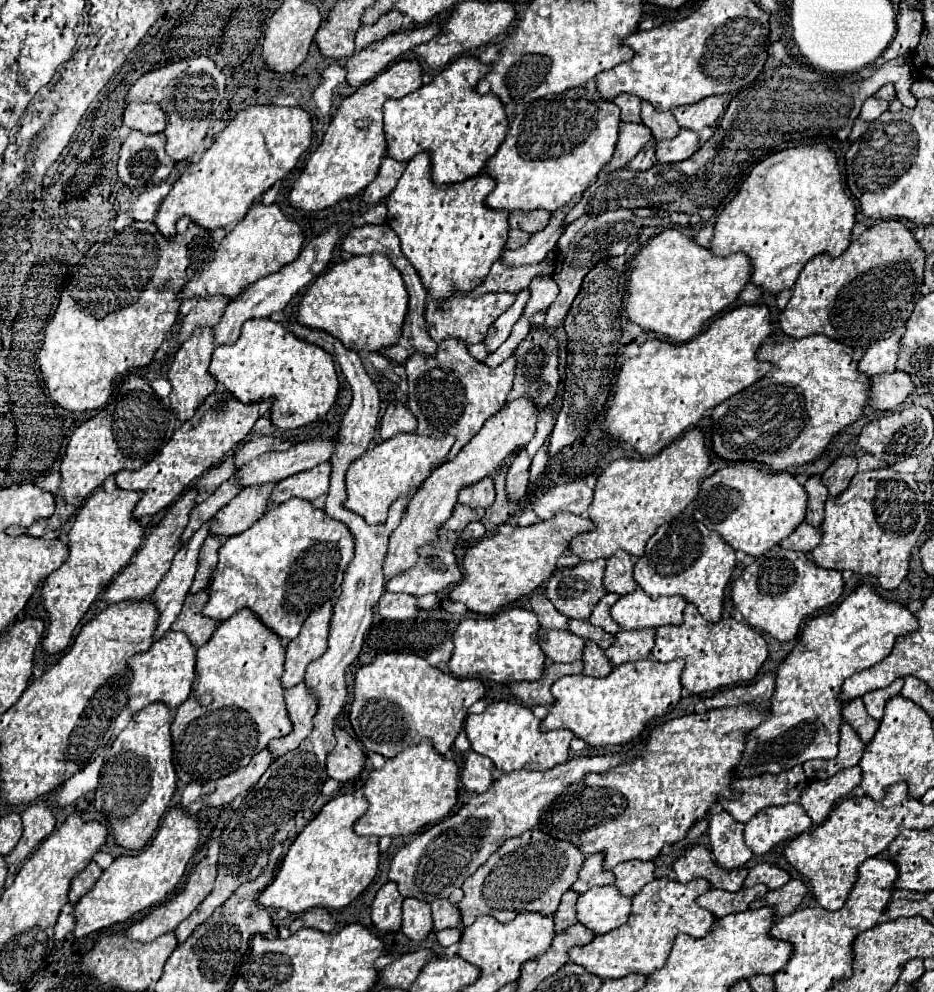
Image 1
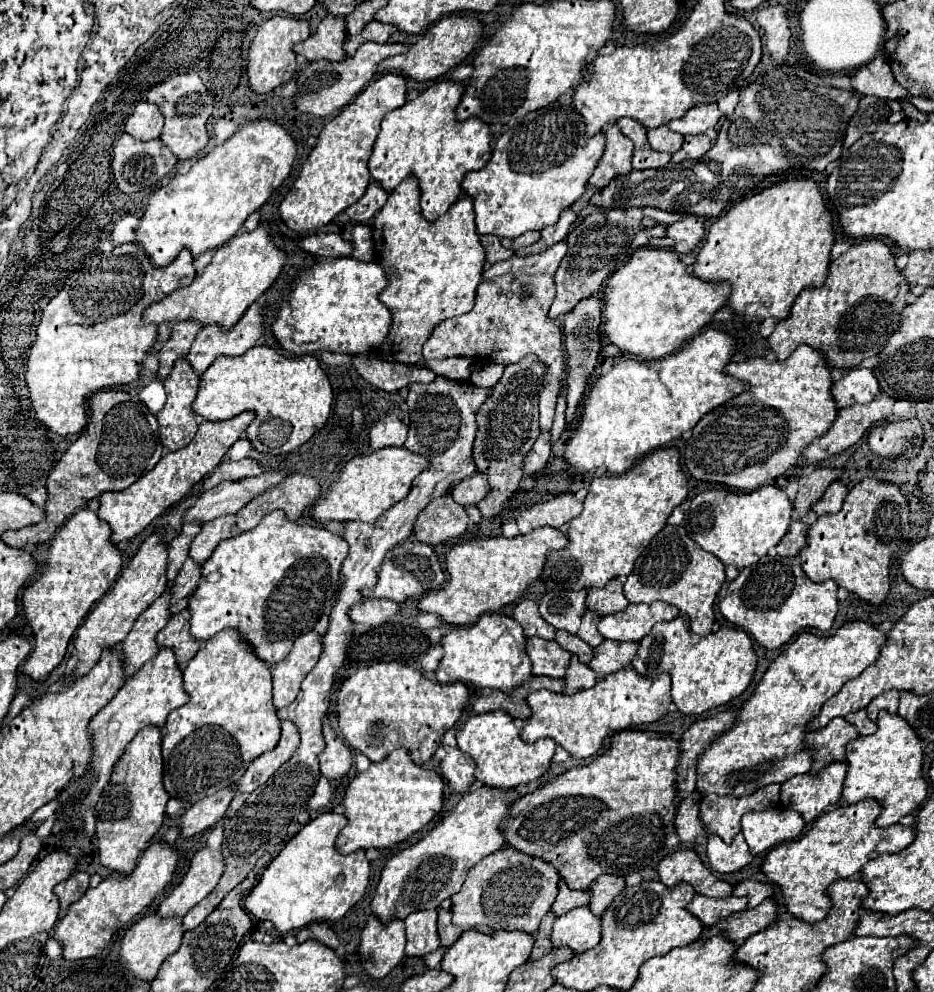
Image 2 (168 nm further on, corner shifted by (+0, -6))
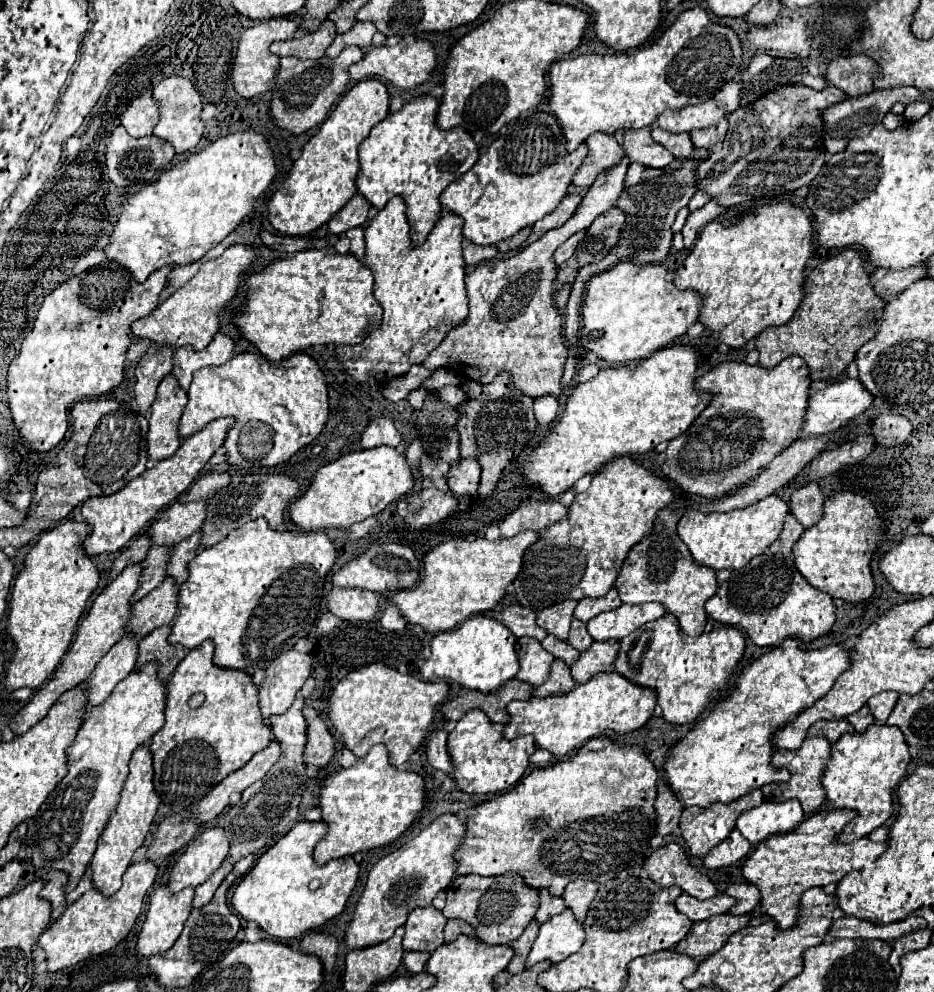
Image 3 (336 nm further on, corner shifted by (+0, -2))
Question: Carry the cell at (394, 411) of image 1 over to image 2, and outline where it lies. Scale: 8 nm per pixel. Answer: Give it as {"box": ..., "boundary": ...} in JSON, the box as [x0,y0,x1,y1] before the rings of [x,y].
{"box":[369,414,407,450],"boundary":[[[385,414],[369,430],[371,450],[379,450],[383,446],[403,446],[405,438],[407,438],[407,426],[395,414]]]}

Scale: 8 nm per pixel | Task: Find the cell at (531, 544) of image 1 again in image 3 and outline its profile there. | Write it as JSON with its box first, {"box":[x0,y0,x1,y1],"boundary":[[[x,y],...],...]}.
{"box":[391,532,539,632],"boundary":[[[519,532],[513,538],[501,538],[493,542],[487,538],[477,538],[473,542],[463,538],[443,542],[423,558],[423,580],[409,590],[395,592],[391,602],[411,624],[419,624],[427,632],[451,630],[467,618],[495,608],[503,600],[507,586],[521,572],[523,554],[539,540],[539,536],[539,532]]]}

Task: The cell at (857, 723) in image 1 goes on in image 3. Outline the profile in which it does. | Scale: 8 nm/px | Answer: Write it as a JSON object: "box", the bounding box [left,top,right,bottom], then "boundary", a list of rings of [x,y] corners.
{"box":[847,706,875,732],"boundary":[[[863,706],[859,712],[855,712],[855,714],[851,714],[851,716],[847,716],[847,720],[855,726],[855,730],[857,732],[865,732],[875,720],[873,720],[873,716],[869,714],[869,708],[867,706]]]}

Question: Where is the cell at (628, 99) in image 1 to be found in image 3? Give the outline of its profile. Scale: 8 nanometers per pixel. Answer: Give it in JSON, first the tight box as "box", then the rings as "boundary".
{"box":[623,128,673,168],"boundary":[[[651,128],[623,130],[623,150],[631,162],[639,162],[649,168],[665,168],[673,162],[671,152],[653,142]]]}

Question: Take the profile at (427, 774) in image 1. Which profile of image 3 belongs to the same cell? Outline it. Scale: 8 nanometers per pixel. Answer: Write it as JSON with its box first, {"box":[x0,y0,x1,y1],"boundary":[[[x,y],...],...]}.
{"box":[315,744,425,864],"boundary":[[[377,744],[355,766],[341,768],[339,772],[331,774],[323,782],[323,788],[321,788],[321,794],[319,794],[319,806],[323,810],[323,822],[329,824],[329,832],[315,846],[315,860],[319,864],[325,864],[325,862],[329,862],[333,858],[351,856],[351,854],[357,854],[357,852],[381,848],[381,846],[385,846],[389,842],[395,842],[415,822],[417,814],[425,806],[425,778],[421,774],[417,774],[417,772],[397,770],[389,762],[389,752],[387,752],[385,744]]]}

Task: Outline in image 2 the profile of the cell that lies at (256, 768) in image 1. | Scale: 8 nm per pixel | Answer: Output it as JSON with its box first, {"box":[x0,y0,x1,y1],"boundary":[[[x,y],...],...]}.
{"box":[177,786,233,838],"boundary":[[[233,786],[199,800],[197,804],[193,804],[187,812],[183,812],[179,816],[179,820],[177,820],[179,834],[183,838],[191,838],[191,836],[203,832],[205,828],[217,824],[223,818],[223,812],[231,804],[231,800],[233,800]]]}

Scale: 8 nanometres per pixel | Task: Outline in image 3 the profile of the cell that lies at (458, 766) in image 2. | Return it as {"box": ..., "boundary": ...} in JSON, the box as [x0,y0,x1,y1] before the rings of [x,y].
{"box":[427,730,455,774],"boundary":[[[435,730],[431,732],[429,740],[427,740],[427,758],[429,764],[445,774],[451,774],[451,768],[455,768],[451,764],[451,754],[447,752],[447,730]]]}

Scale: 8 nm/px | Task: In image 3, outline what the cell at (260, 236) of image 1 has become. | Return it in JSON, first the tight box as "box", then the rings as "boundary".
{"box":[131,244,259,348],"boundary":[[[233,244],[221,256],[203,262],[199,272],[185,286],[169,296],[149,316],[135,320],[131,324],[131,332],[137,338],[149,338],[161,346],[171,344],[173,348],[181,348],[185,344],[191,344],[193,348],[205,348],[219,332],[219,310],[225,310],[239,294],[241,276],[257,260],[257,254],[259,252],[249,244]]]}

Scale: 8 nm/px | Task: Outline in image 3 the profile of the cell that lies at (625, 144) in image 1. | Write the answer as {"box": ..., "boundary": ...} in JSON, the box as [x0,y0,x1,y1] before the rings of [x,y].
{"box":[573,132,623,188],"boundary":[[[595,132],[585,142],[589,146],[589,154],[583,166],[577,170],[573,184],[589,188],[599,172],[609,172],[615,164],[619,164],[619,160],[623,158],[623,148],[615,140],[615,136],[607,136],[605,132]]]}

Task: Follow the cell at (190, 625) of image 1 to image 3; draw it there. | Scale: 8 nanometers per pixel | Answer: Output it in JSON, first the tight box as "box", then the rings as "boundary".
{"box":[137,624,189,682],"boundary":[[[171,624],[155,628],[151,634],[147,634],[139,642],[139,658],[137,658],[137,668],[143,666],[145,662],[157,660],[159,662],[159,678],[163,682],[169,682],[177,664],[185,658],[189,652],[181,644],[171,644],[167,636],[171,634]]]}

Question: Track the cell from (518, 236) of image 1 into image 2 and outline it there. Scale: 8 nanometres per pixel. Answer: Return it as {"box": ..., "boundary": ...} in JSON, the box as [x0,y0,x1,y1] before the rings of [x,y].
{"box":[481,236,515,264],"boundary":[[[483,236],[481,238],[481,244],[485,248],[485,258],[489,264],[497,264],[501,260],[507,260],[511,258],[511,254],[515,254],[513,250],[507,250],[501,246],[499,240],[495,240],[495,236]]]}

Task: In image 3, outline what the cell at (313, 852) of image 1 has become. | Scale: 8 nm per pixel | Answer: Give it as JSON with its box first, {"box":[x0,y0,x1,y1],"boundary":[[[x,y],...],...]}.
{"box":[233,820,359,938],"boundary":[[[301,820],[297,822],[275,846],[271,846],[251,868],[251,872],[239,882],[233,894],[233,908],[237,914],[241,914],[245,920],[255,920],[269,936],[273,938],[301,938],[307,930],[315,930],[327,920],[335,918],[343,912],[355,884],[359,878],[359,864],[347,856],[341,860],[331,860],[323,866],[319,866],[313,858],[315,844],[327,834],[327,826],[323,826],[323,820],[309,822]]]}

